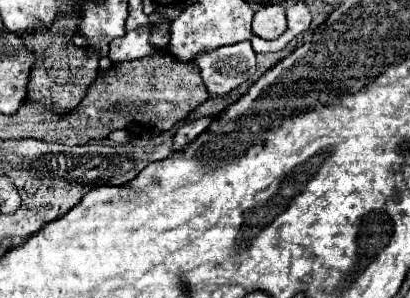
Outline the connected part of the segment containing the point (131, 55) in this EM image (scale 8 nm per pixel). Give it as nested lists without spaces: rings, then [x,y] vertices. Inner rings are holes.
[[[149,23],[149,29],[129,31],[125,37],[113,39],[109,59],[113,63],[121,63],[121,61],[133,61],[133,59],[141,59],[141,57],[155,53],[155,47],[149,45],[151,27],[153,27],[153,23]]]

